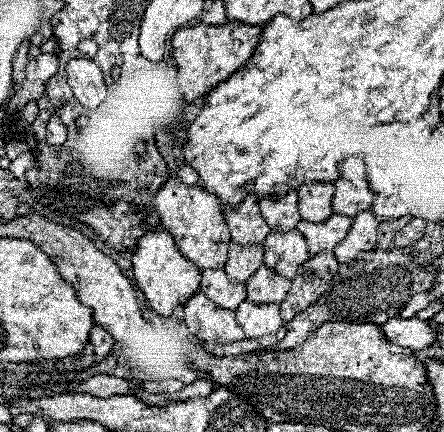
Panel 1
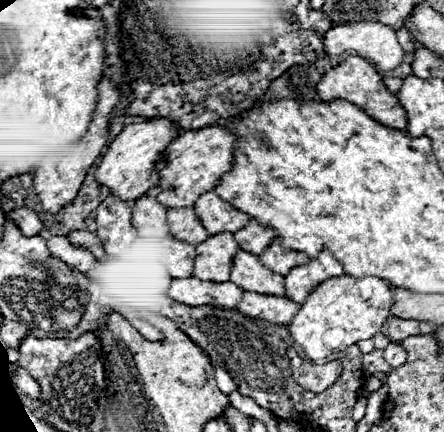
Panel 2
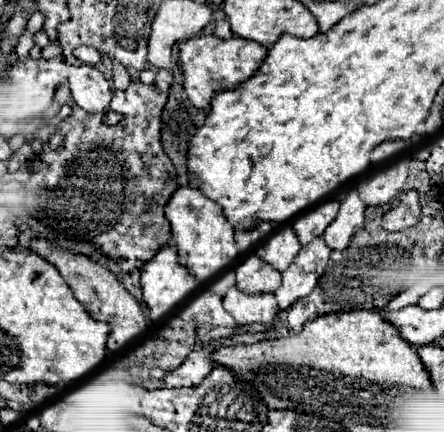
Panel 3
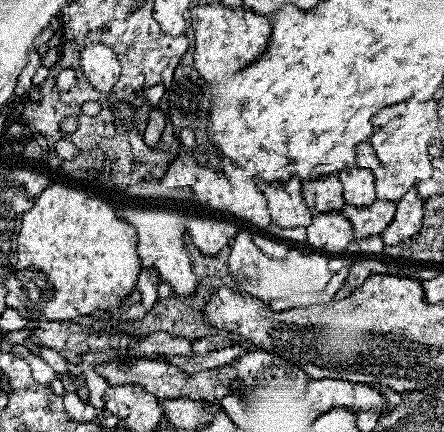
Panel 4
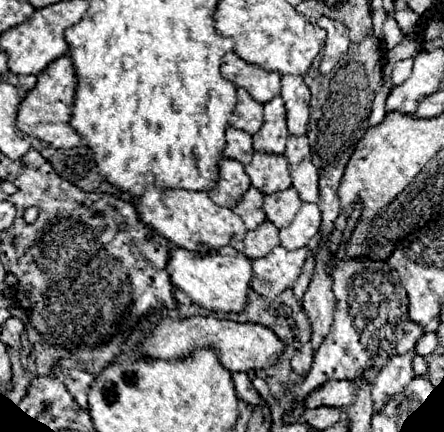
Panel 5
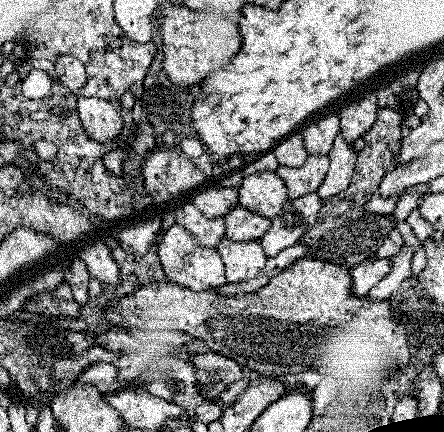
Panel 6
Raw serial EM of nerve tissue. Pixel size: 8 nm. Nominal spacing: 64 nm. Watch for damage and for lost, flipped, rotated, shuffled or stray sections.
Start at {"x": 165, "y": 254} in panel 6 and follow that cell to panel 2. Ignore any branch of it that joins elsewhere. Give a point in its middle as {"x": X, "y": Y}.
{"x": 115, "y": 231}

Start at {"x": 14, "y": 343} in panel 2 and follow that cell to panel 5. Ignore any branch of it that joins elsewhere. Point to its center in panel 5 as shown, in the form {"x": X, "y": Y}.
{"x": 412, "y": 331}

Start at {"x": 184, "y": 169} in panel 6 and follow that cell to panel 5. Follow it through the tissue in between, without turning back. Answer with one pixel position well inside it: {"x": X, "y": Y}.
{"x": 190, "y": 219}

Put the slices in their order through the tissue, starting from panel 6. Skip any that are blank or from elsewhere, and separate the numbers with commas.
6, 4, 1, 3, 5, 2

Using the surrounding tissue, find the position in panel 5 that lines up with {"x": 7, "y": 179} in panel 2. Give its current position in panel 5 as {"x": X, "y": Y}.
{"x": 277, "y": 401}

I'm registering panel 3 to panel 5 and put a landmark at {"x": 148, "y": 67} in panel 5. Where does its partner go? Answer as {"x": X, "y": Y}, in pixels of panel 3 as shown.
{"x": 303, "y": 124}

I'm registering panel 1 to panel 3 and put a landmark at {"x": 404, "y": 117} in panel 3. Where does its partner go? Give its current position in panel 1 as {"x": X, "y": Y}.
{"x": 398, "y": 106}

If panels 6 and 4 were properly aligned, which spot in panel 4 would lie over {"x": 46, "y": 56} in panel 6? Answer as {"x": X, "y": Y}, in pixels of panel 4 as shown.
{"x": 78, "y": 49}

